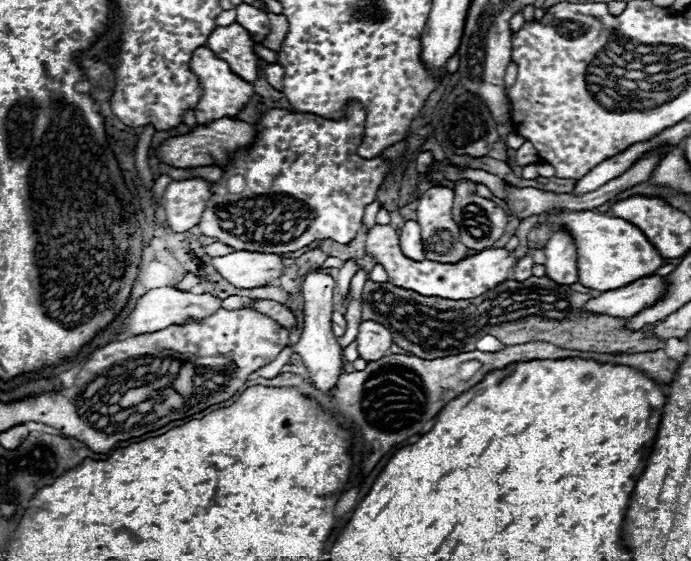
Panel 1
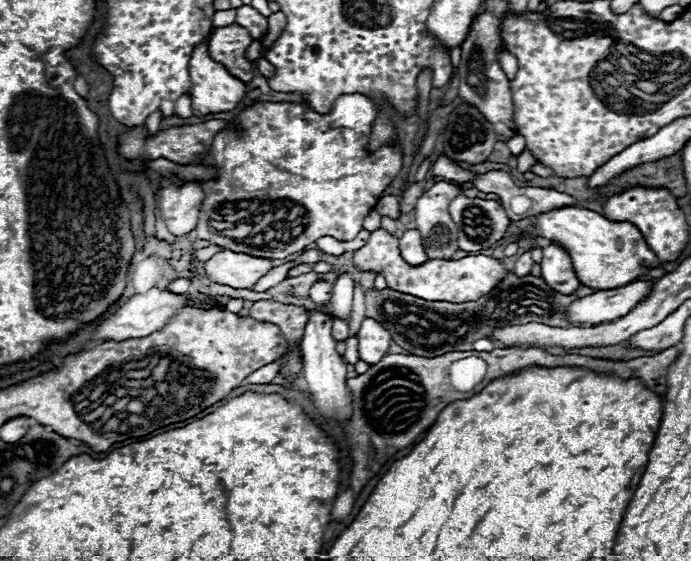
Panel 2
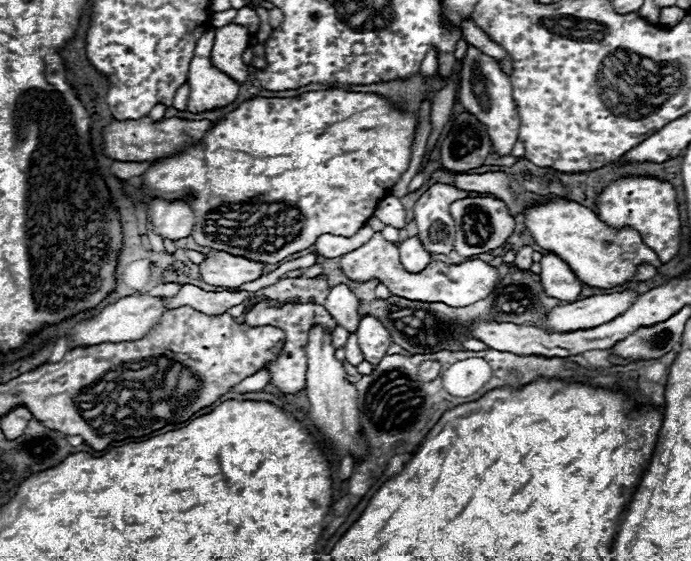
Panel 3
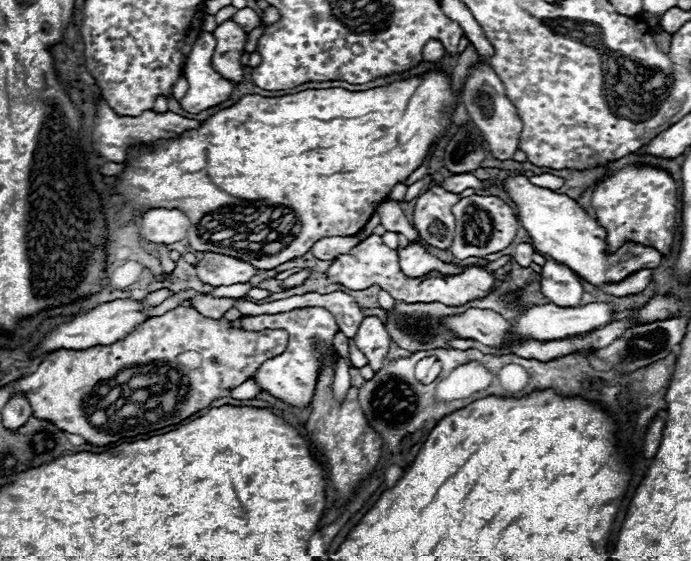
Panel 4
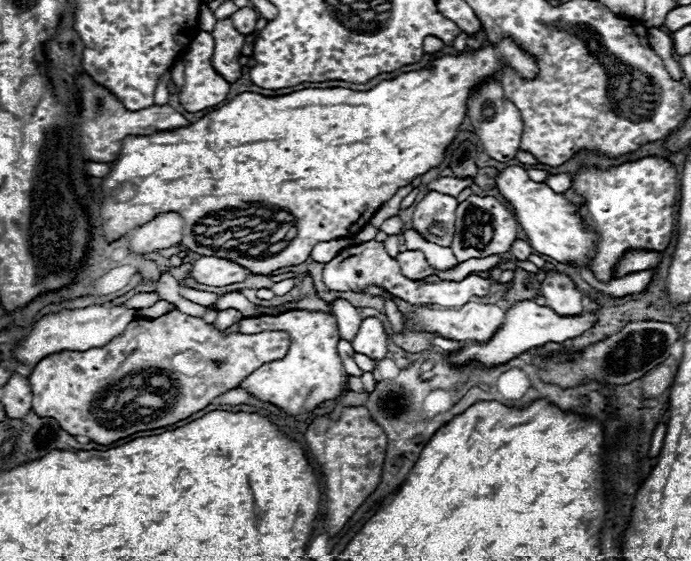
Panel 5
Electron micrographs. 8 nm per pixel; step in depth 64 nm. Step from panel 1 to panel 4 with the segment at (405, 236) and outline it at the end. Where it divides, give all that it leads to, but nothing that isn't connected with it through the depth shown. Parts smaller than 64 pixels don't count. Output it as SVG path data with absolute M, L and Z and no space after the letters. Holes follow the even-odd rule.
M406 246L398 250L398 260L400 260L400 268L406 276L410 278L420 278L426 276L428 272L440 272L442 276L446 274L460 274L464 272L468 266L472 264L444 264L438 258L430 256L422 246Z

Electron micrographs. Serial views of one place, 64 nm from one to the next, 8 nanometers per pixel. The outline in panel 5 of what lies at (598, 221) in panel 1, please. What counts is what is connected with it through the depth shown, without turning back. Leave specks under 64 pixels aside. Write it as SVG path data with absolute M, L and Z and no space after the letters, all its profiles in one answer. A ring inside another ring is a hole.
M522 166L504 168L496 176L496 188L514 208L516 220L526 230L526 238L534 252L546 254L558 262L578 262L580 266L588 266L596 232L582 222L572 202L568 202L562 194L556 194L548 184L530 180L528 172ZM626 252L626 256L618 262L618 268L614 270L614 276L622 278L630 272L654 268L658 258L660 258L660 252Z

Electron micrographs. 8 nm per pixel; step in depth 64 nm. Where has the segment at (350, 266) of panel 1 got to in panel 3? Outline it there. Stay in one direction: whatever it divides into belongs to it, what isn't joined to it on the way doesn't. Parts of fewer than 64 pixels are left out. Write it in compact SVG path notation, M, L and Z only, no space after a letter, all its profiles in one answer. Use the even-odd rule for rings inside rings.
M346 284L334 286L324 302L324 308L334 316L336 324L346 328L350 334L356 332L360 324L360 314L358 314L358 298L350 292Z

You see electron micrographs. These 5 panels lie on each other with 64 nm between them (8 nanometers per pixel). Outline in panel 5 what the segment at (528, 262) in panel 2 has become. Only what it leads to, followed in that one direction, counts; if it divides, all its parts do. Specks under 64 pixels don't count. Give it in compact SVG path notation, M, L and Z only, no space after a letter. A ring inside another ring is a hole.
M520 238L514 240L514 244L512 244L510 250L512 250L512 254L514 254L516 258L520 258L520 260L528 260L528 256L534 252L532 246L530 246L526 240L520 240Z

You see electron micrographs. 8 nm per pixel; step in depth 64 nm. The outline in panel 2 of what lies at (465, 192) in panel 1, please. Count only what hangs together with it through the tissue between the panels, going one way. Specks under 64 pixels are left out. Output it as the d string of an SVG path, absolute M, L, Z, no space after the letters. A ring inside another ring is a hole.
M456 196L450 202L450 216L458 224L458 248L480 252L498 244L512 220L496 200Z

